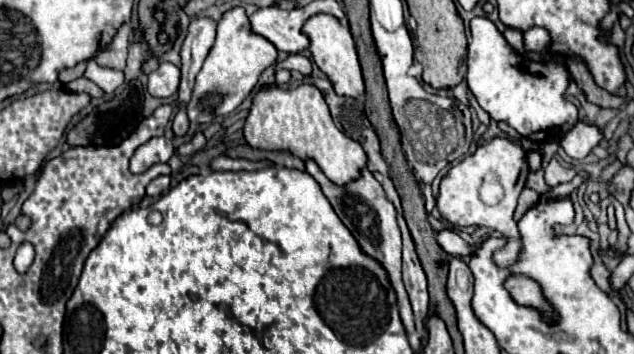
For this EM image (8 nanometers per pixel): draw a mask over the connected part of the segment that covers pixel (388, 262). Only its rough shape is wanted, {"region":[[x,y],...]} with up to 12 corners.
{"region":[[315,160],[319,182],[363,252],[389,272],[403,326],[415,330],[401,282],[395,206],[367,168],[337,186]]}

